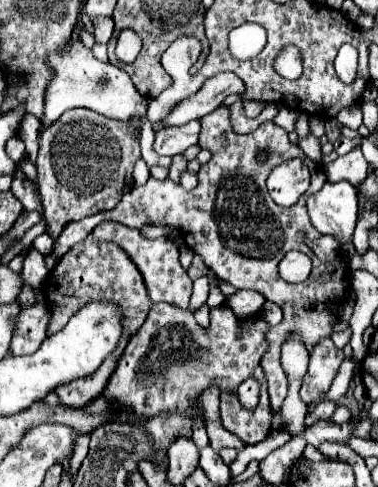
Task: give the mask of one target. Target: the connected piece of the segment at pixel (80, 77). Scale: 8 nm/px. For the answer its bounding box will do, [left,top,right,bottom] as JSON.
[39,41,171,167]

